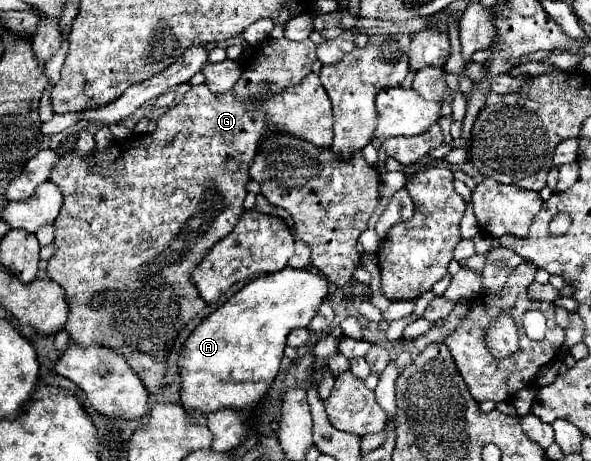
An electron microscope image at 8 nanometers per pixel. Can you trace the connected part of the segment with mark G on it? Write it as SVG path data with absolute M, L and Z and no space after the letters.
M308 74L300 84L288 86L282 92L278 92L276 86L266 84L262 94L264 94L262 100L260 98L250 98L250 102L242 102L242 100L236 98L234 90L228 90L226 94L212 94L206 84L190 86L190 90L184 94L182 102L176 104L174 108L168 108L158 118L158 128L152 134L134 134L134 136L124 138L124 140L114 140L106 150L92 150L88 156L80 156L78 150L70 150L52 168L50 182L60 186L60 192L64 196L64 206L62 206L62 210L60 210L56 222L54 222L54 228L56 228L56 236L54 236L56 252L48 260L46 272L48 272L50 280L58 282L66 290L66 298L68 298L68 306L70 306L70 316L68 316L68 322L66 322L66 330L68 330L70 338L74 338L80 344L102 342L104 346L110 346L116 352L124 354L128 364L132 366L132 370L142 378L148 392L158 392L164 386L162 374L166 370L166 358L168 358L170 346L174 344L178 332L206 306L206 302L198 296L198 290L192 286L190 276L192 276L192 270L200 264L200 258L204 258L204 254L220 238L228 236L232 232L232 226L236 226L236 222L240 220L240 214L244 212L244 196L248 194L246 184L250 182L248 168L250 168L250 162L256 158L260 142L264 142L264 138L270 132L286 132L286 134L290 134L294 138L300 138L304 142L312 142L318 148L330 148L332 146L332 106L330 106L330 98L328 98L324 86L320 84L318 74Z

